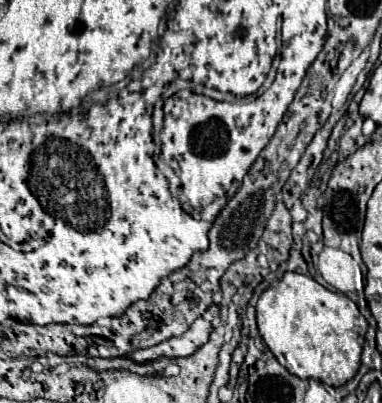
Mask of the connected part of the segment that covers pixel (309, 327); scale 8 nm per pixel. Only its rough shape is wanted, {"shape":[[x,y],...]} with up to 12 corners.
{"shape":[[286,272],[256,320],[298,378],[342,386],[366,318],[344,294]]}

